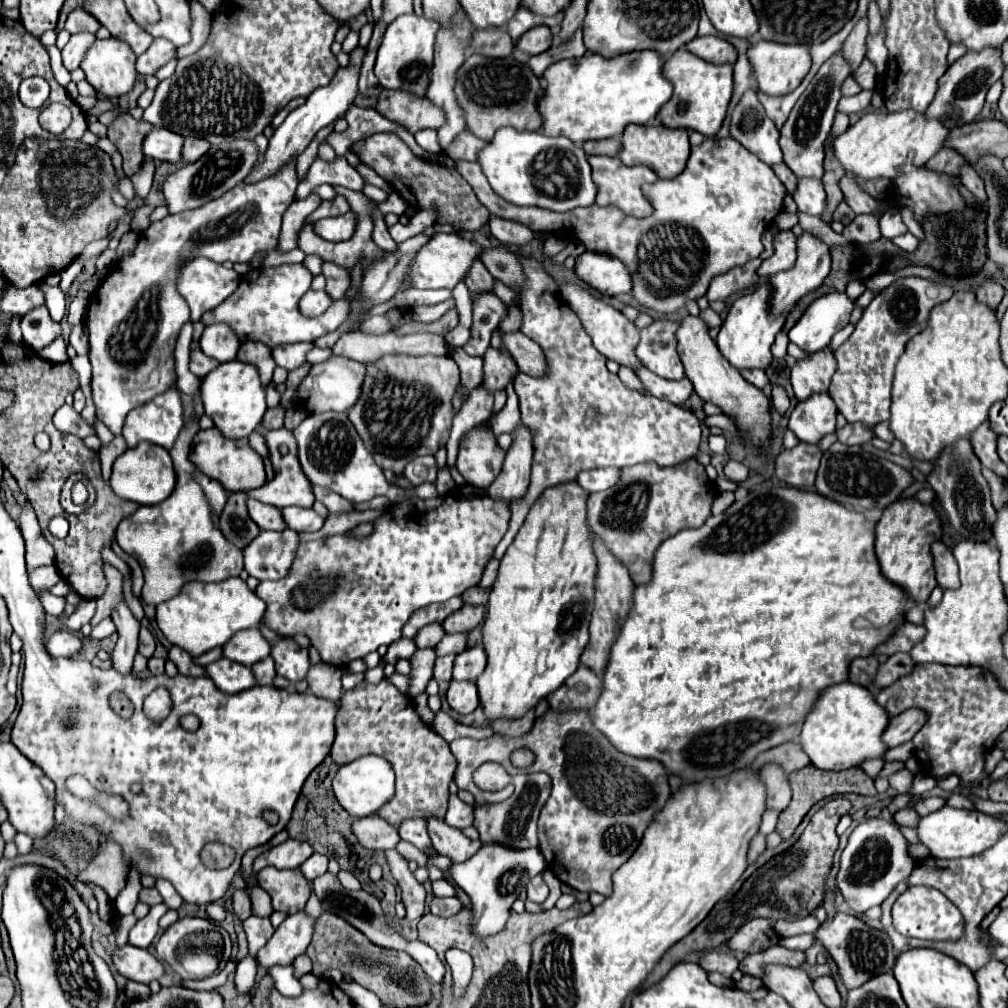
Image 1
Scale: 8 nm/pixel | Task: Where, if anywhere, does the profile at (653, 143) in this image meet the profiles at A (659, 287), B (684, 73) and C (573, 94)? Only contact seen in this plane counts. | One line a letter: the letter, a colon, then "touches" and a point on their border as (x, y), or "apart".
A: touches (681, 171)
B: touches (675, 128)
C: touches (631, 123)

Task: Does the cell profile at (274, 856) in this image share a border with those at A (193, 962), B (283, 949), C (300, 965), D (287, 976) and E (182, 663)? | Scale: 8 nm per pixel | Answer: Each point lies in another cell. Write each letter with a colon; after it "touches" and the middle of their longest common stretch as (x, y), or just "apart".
A: apart
B: apart
C: apart
D: apart
E: apart

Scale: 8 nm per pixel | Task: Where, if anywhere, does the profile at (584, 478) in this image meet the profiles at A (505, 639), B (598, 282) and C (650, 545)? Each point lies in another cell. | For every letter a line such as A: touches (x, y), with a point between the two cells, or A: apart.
A: touches (582, 487)
B: apart
C: touches (610, 486)

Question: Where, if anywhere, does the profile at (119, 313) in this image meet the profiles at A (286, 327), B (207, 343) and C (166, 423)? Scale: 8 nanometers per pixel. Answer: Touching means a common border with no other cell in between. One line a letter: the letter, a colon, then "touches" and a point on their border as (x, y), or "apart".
A: touches (281, 263)
B: apart
C: touches (141, 405)

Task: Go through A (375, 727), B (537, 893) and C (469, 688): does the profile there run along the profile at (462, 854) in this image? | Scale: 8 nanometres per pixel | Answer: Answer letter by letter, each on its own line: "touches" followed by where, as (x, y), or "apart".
A: touches (435, 815)
B: apart
C: apart

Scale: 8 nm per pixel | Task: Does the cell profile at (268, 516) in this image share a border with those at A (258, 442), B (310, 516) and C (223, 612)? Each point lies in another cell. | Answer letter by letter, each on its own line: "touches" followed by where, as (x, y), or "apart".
A: apart
B: touches (283, 518)
C: apart

